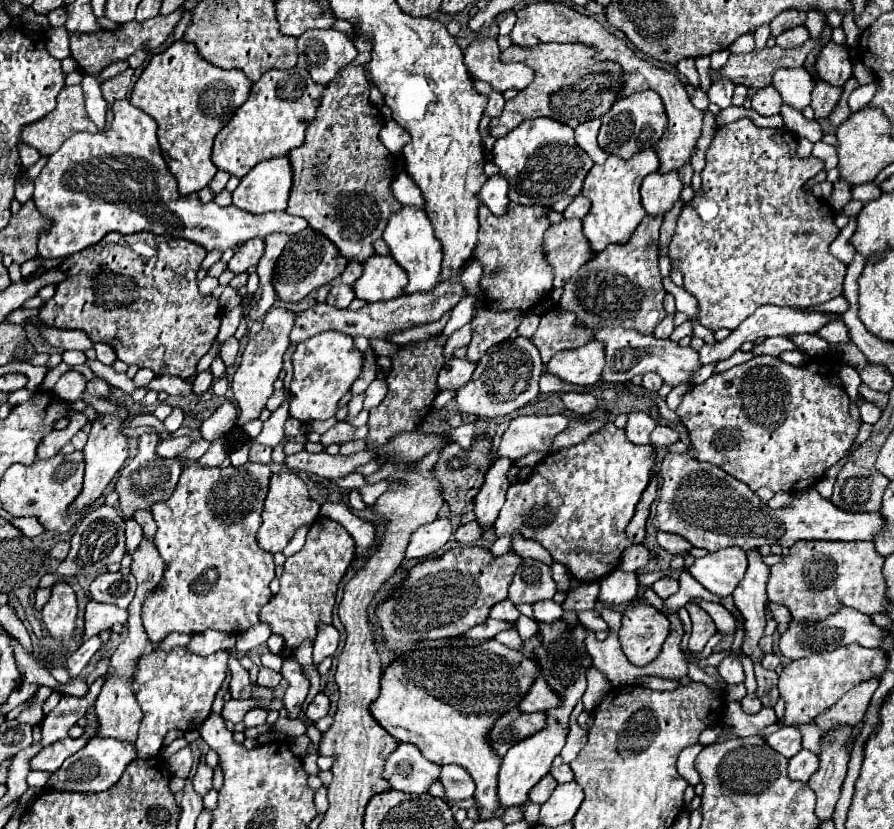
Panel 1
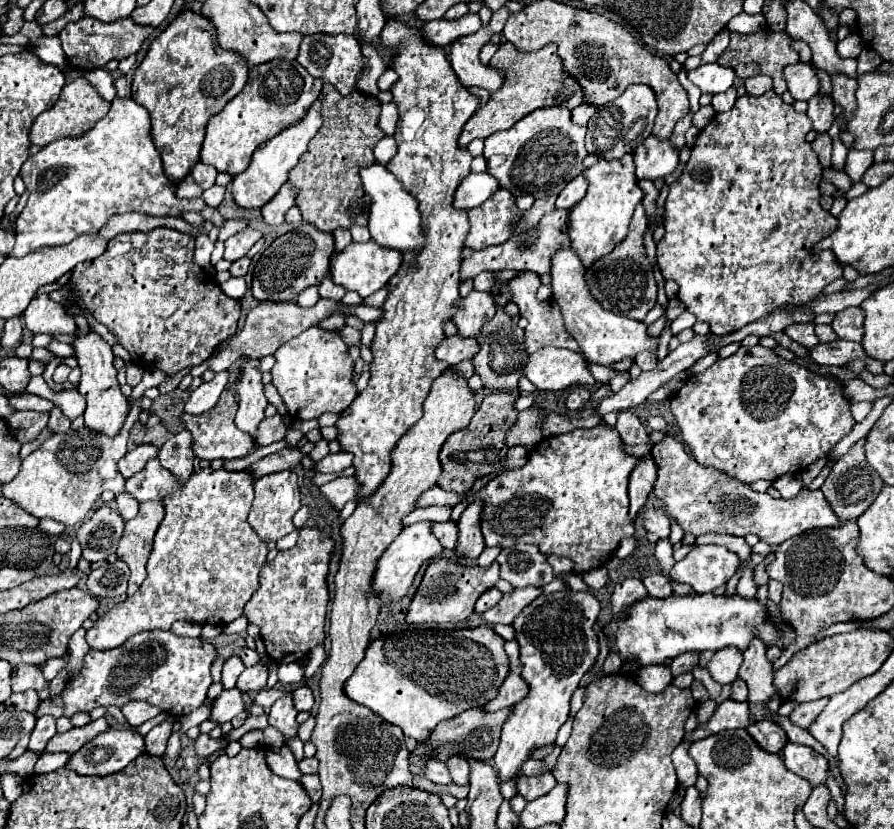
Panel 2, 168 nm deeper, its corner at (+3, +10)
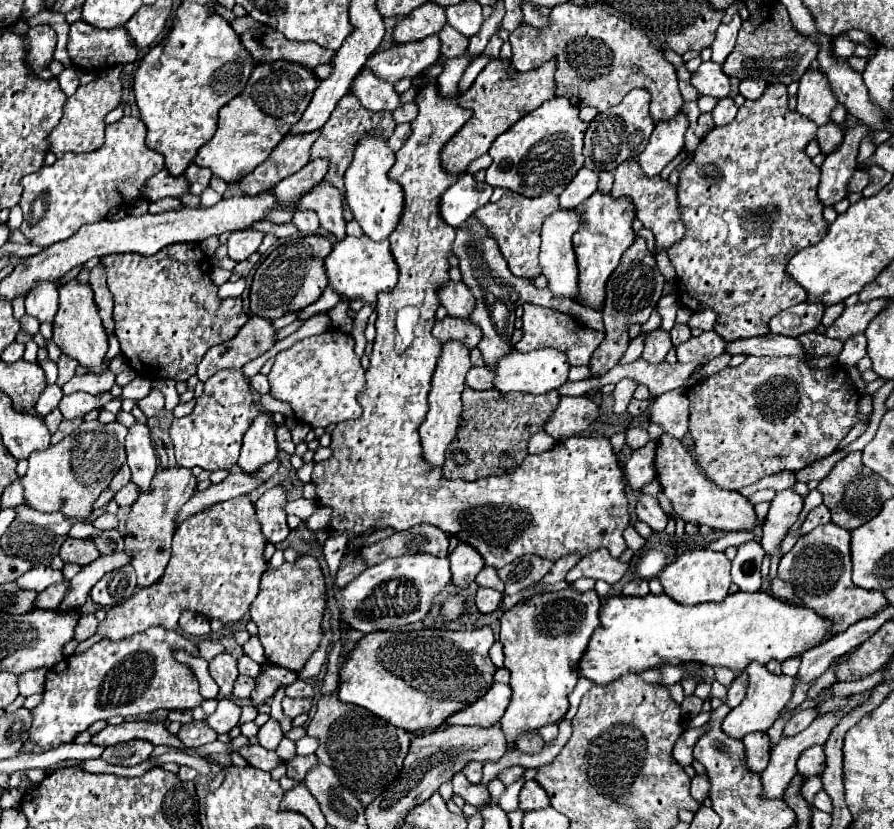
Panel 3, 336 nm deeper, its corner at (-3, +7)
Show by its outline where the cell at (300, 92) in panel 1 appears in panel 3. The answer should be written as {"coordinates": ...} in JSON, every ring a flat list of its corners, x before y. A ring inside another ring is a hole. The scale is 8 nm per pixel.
{"coordinates":[[284,60,258,64,246,84,244,94,236,96,220,110,218,130,214,138,200,148,194,164,210,168,212,174,224,182,240,182,240,178,250,174,270,156,290,126,300,120,302,112,312,100,312,90,316,90,318,84,320,80,300,64,290,64]]}

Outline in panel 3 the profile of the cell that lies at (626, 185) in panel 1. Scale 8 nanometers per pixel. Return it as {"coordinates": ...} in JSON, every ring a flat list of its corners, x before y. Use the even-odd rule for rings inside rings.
{"coordinates":[[596,190,592,198,580,206,580,230,574,234,574,252,580,270,580,302,592,308,600,308,604,302,604,286,612,270,618,266,624,250,634,242,634,202,630,198,612,198,610,192]]}

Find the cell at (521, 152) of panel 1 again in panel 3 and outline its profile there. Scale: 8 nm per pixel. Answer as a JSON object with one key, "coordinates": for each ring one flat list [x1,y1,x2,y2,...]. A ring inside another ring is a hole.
{"coordinates":[[552,98,528,118,520,118,508,132,500,134,490,146,492,166,486,170,490,186,502,186,524,196,542,196,552,192,560,196,572,174,584,166,584,134,588,124,578,118,578,108,568,98]]}

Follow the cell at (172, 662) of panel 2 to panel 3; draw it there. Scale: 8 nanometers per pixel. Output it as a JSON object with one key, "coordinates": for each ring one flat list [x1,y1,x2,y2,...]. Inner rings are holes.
{"coordinates":[[152,626,132,638,120,642,104,638,78,656,66,656,46,674,44,700,32,710,34,720,24,752,44,752,62,742,72,742,78,732,88,730,96,720,108,720,112,716,134,718,158,708,198,708,204,702,198,690,198,678,188,664,174,658,176,650,198,656,196,642,174,630]]}

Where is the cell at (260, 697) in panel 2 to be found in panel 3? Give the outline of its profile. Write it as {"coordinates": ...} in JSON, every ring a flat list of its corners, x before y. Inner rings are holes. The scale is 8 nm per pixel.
{"coordinates":[[298,679,294,683,288,684,288,686,286,686,286,696,291,698,313,697,313,687,305,681]]}

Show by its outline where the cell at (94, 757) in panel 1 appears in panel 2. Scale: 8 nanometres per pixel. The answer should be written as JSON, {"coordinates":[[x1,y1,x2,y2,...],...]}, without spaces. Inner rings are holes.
{"coordinates":[[106,731,76,751,70,767,82,775,110,775,122,771,130,761,144,753,144,737,136,731]]}

